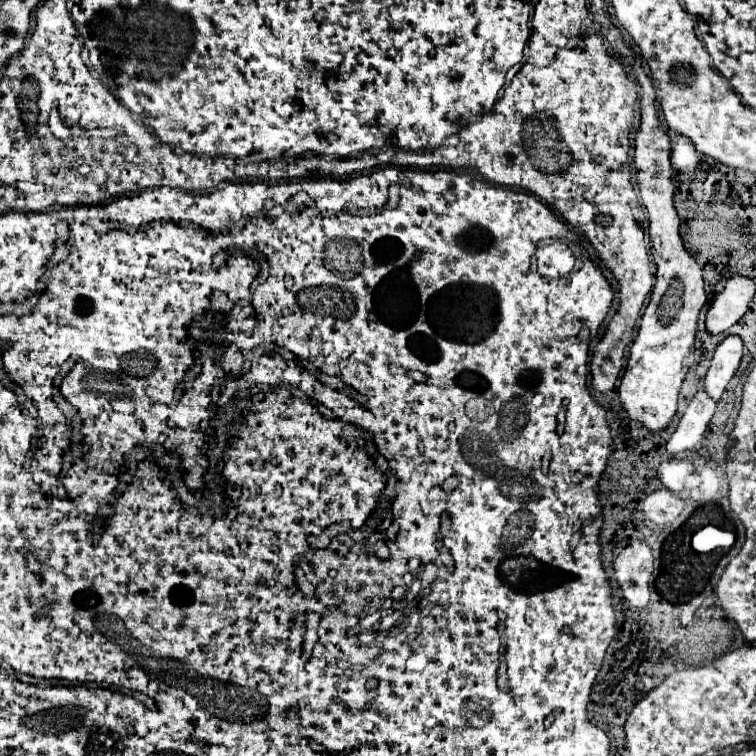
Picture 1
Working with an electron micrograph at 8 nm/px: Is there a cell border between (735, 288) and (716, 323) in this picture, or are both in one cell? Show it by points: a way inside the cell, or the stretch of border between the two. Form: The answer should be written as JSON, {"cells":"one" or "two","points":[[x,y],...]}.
{"cells":"one","points":[[727,306]]}

